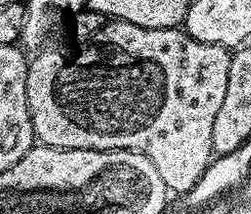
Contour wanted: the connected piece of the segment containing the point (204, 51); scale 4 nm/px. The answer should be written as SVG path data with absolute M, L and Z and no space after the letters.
M108 20L107 24L97 29L91 39L75 53L72 61L59 61L59 53L52 47L44 48L36 52L30 58L27 66L27 98L29 99L29 115L33 123L36 142L40 145L57 147L58 149L96 149L97 151L109 151L110 149L128 149L134 153L145 155L153 167L161 175L161 183L172 194L187 193L211 165L213 154L213 123L217 119L217 111L221 111L221 103L225 103L225 86L229 83L229 63L232 50L217 43L197 43L182 28L177 29L150 29L149 27L137 27L137 23L125 23L124 21Z

